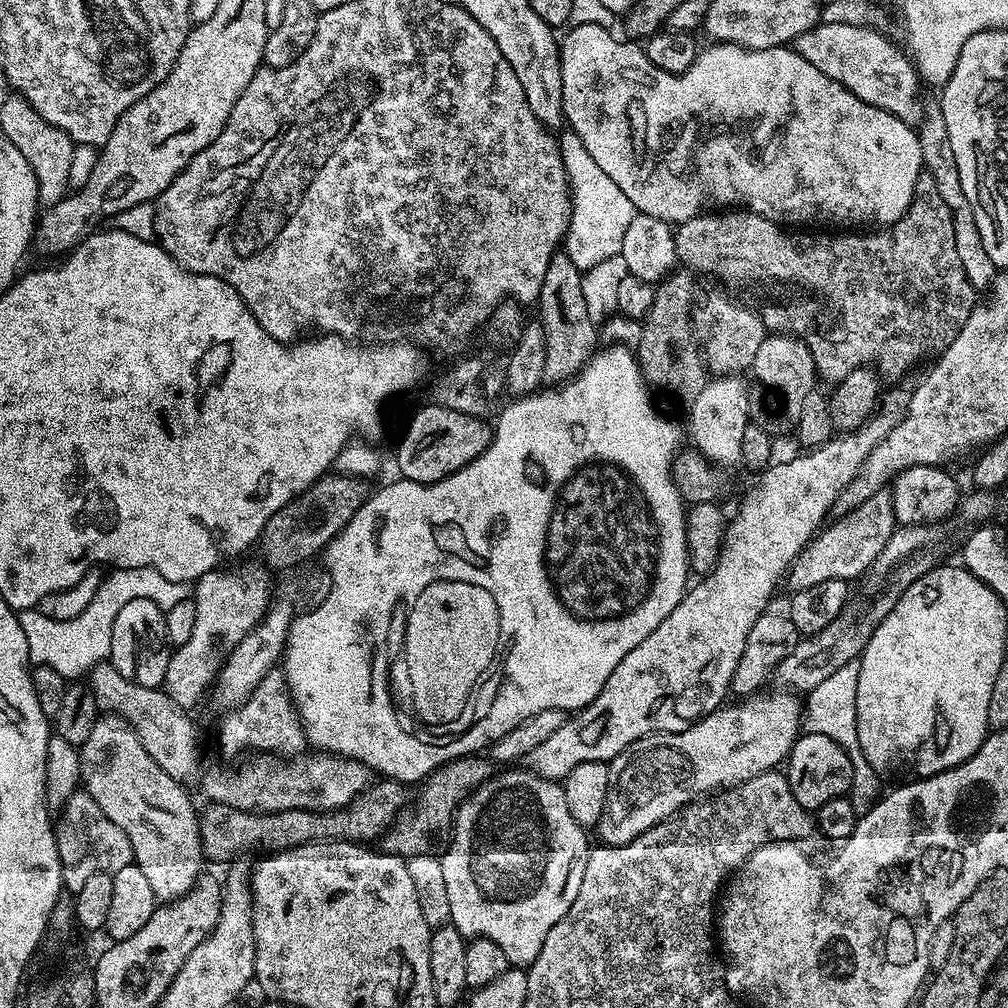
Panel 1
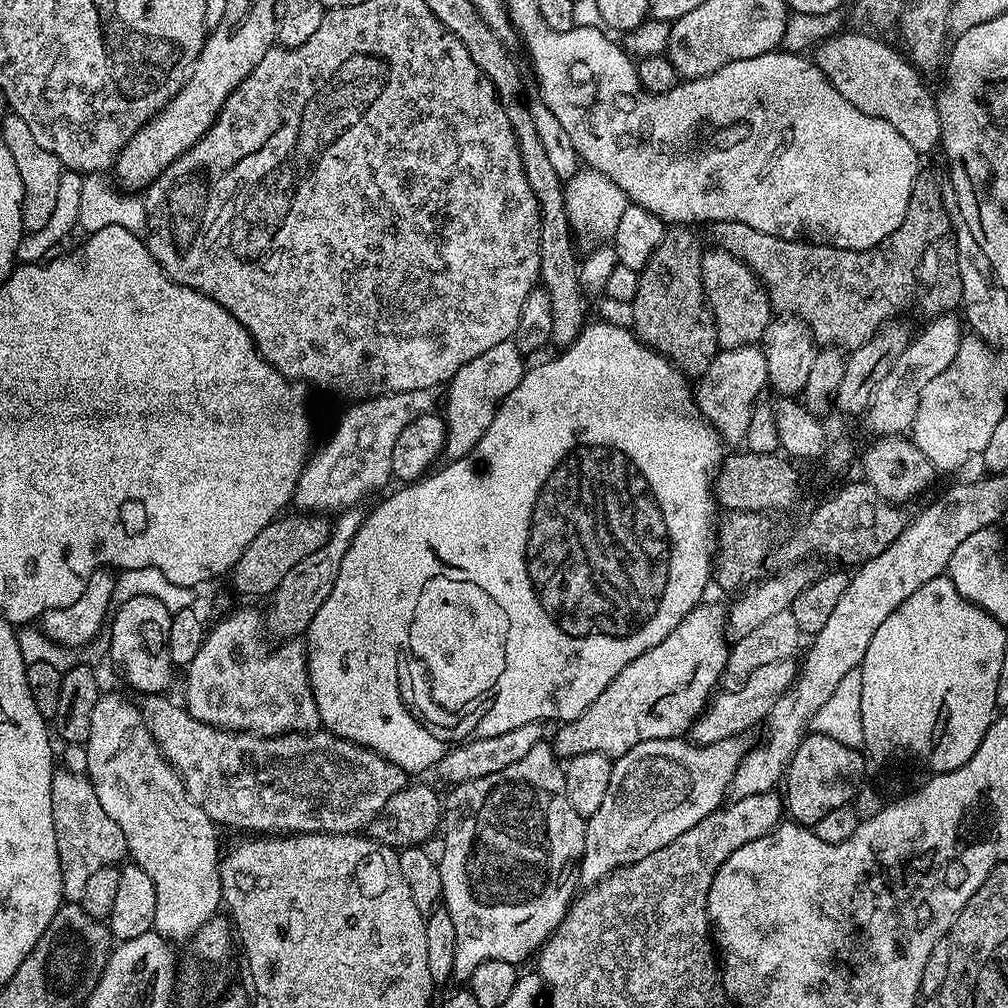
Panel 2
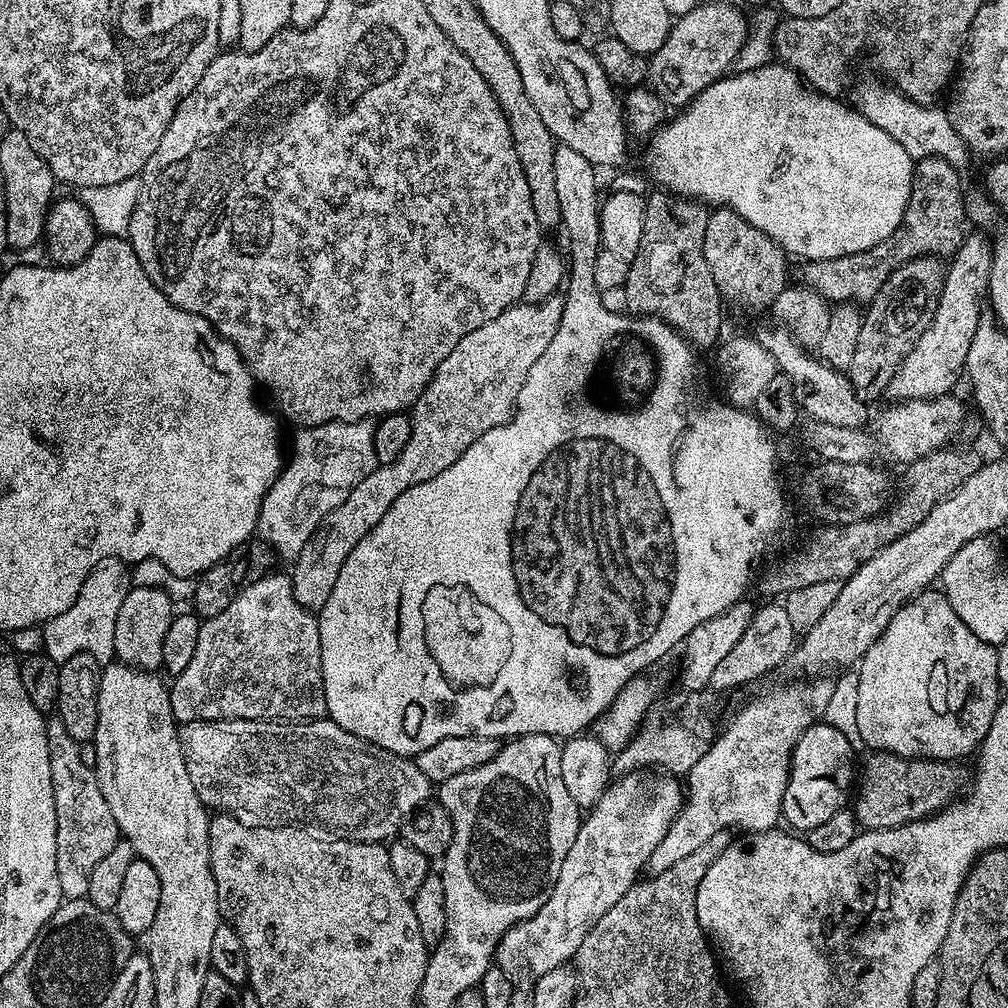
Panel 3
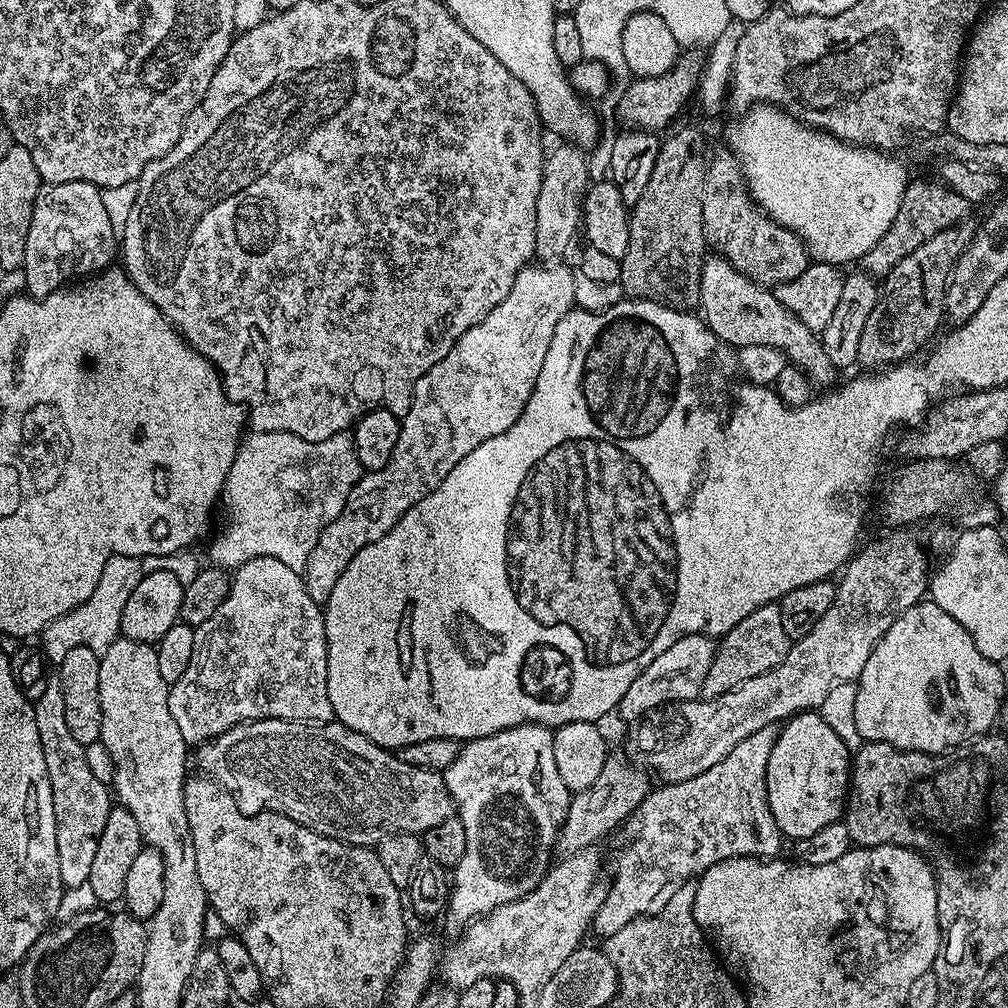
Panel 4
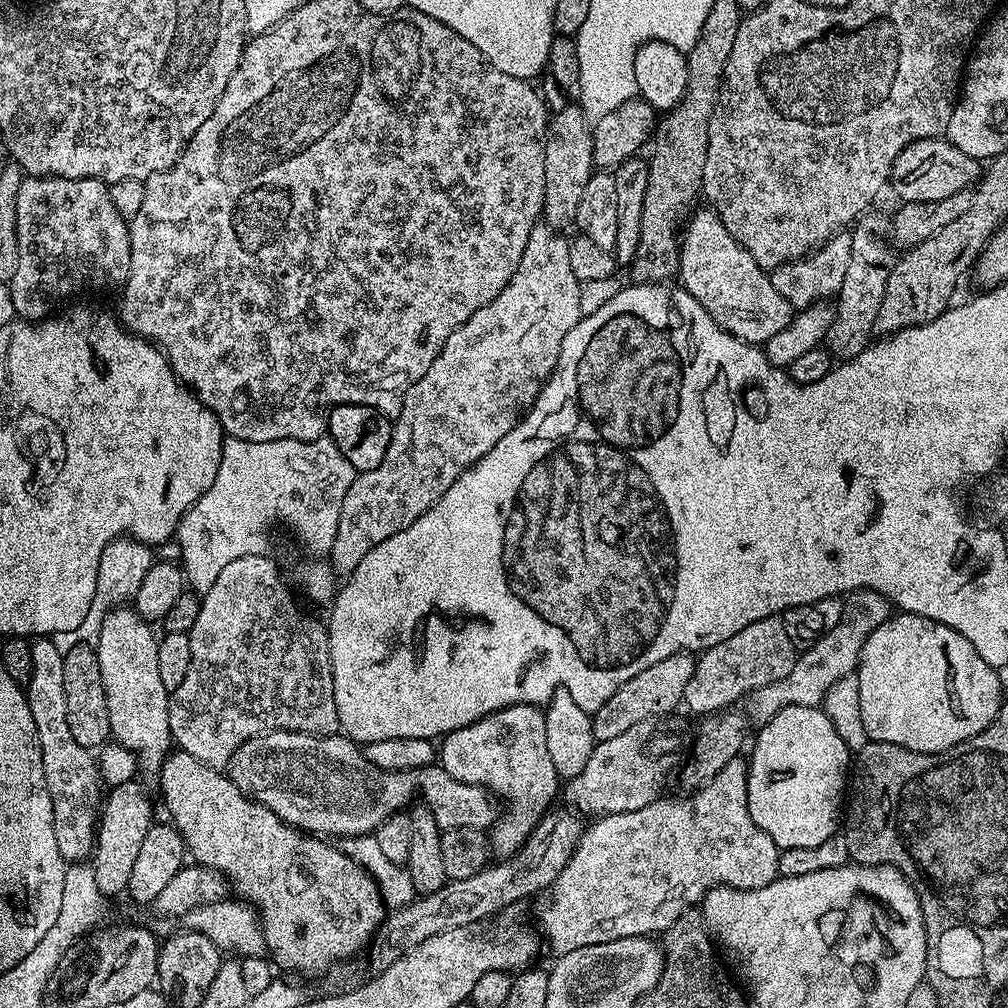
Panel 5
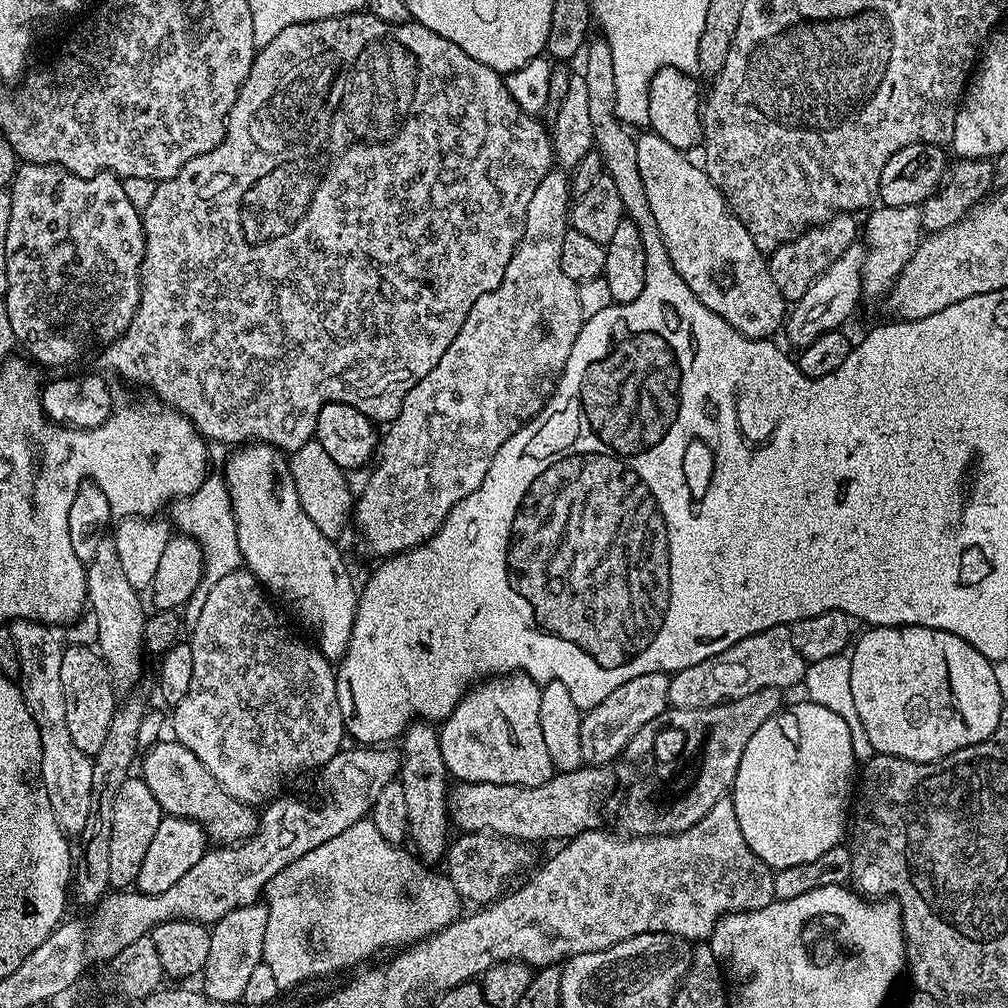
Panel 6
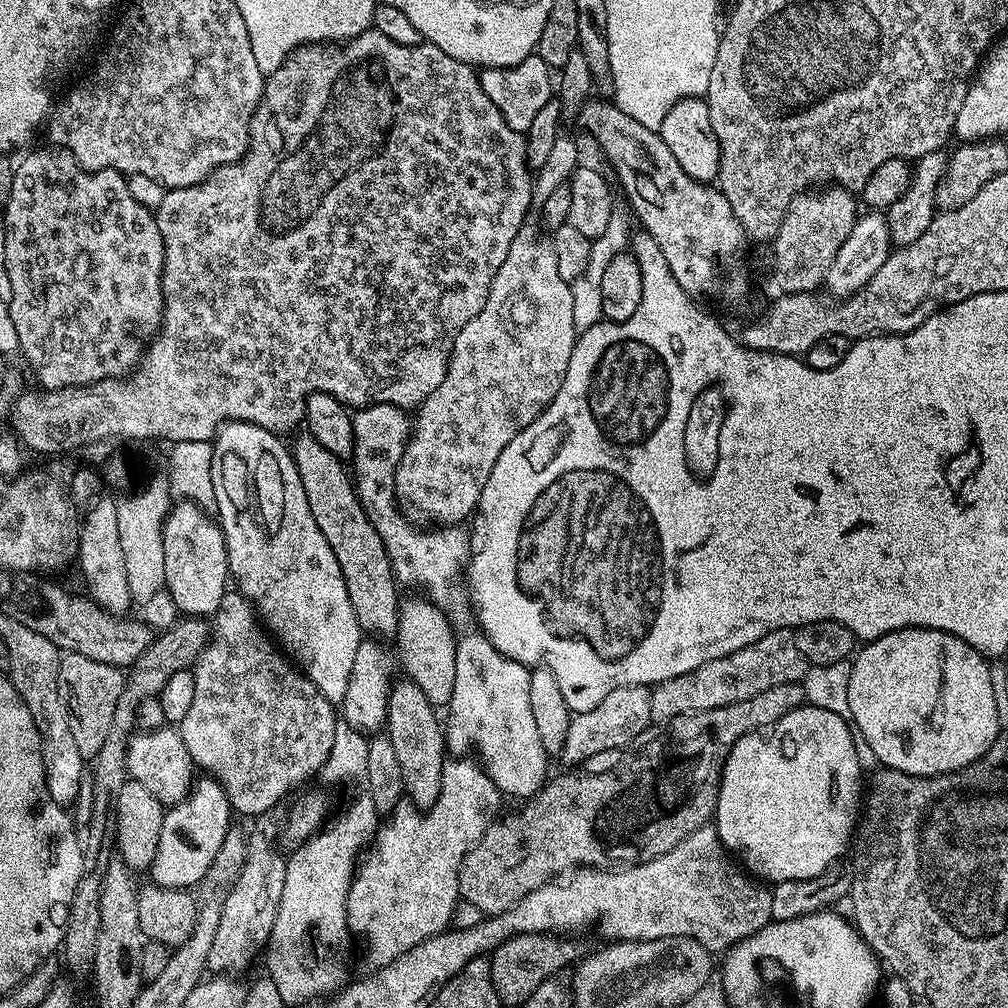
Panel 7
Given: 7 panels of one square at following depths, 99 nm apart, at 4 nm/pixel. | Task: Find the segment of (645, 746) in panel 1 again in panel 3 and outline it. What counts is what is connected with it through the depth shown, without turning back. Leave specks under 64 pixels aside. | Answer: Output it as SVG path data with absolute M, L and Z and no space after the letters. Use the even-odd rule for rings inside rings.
M660 770L625 772L609 783L600 801L581 819L574 846L570 846L570 854L566 854L566 862L562 862L562 874L558 882L554 882L554 890L529 920L515 924L496 947L495 967L510 978L513 993L531 993L536 977L565 967L575 957L582 938L586 938L598 918L602 918L602 914L606 914L606 910L610 910L610 906L614 906L614 902L618 902L626 890L637 883L641 875L639 872L645 871L650 854L654 854L658 842L662 842L666 830L670 830L674 818L680 813L686 792L681 781L679 784L676 780L679 779L675 775Z

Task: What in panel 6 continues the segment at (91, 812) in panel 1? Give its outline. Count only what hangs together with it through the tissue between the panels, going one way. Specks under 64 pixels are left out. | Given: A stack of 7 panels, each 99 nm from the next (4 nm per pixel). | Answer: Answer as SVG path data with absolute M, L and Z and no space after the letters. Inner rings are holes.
M18 619L11 621L8 626L11 633L14 634L14 643L18 645L18 654L22 658L22 670L18 677L20 692L24 696L26 706L30 710L30 714L34 718L34 722L38 726L38 734L42 742L42 774L40 775L40 782L46 790L46 798L50 798L50 806L54 810L54 822L58 822L58 826L64 831L65 836L69 838L79 837L83 833L86 822L90 818L90 778L92 777L92 757L87 756L82 750L78 750L78 746L74 746L74 741L70 739L70 729L66 726L66 698L62 698L62 654L64 653L66 644L65 641L60 641L60 636L55 627L40 624L36 620Z

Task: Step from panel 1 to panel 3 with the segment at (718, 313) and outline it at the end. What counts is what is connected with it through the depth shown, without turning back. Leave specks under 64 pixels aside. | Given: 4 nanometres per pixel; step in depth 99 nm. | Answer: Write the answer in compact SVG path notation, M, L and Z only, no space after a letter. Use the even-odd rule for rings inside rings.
M727 206L713 207L708 213L704 253L706 266L710 266L710 274L714 274L721 297L740 308L749 308L752 312L771 309L774 298L778 298L789 283L788 253L762 234L758 226L750 226L746 218Z

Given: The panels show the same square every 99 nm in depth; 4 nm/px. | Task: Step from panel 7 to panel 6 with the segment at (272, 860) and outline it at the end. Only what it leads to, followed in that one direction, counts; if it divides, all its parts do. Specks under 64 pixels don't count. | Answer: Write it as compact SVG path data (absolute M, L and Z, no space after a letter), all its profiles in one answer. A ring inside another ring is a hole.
M263 903L247 904L238 910L230 910L230 914L223 916L218 923L210 928L210 954L206 954L206 966L202 973L204 985L202 991L214 1002L222 1002L225 1006L243 1001L246 994L246 982L250 978L254 966L258 966L263 958L263 931L266 930L267 908Z

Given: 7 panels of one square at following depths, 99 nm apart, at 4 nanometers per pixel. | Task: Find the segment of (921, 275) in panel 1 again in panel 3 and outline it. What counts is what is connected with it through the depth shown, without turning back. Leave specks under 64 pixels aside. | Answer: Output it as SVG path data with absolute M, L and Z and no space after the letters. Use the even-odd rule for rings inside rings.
M931 156L915 161L912 169L910 198L906 206L906 214L902 218L898 230L894 230L894 234L890 234L890 238L878 242L878 246L874 246L865 252L846 254L842 258L803 261L799 265L799 283L806 288L815 288L829 302L861 302L860 300L871 302L886 282L886 278L890 278L890 274L894 274L894 270L898 266L914 259L915 256L938 256L941 258L955 256L966 239L966 231L964 232L964 224L966 225L964 215L966 192L960 189L960 176L961 173L954 166L950 166L950 162L946 162L940 156Z

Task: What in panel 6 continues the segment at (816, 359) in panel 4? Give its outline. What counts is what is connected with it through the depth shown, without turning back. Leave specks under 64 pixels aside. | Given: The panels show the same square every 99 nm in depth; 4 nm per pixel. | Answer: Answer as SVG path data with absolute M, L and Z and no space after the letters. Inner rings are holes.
M644 130L636 136L636 149L638 150L638 174L642 174L644 185L646 186L646 202L650 206L650 214L654 214L654 222L658 226L658 230L662 234L662 242L666 246L666 254L670 258L670 262L674 266L674 270L678 270L678 274L682 278L682 282L686 282L686 286L690 286L690 290L698 298L698 302L702 302L702 306L706 306L714 314L718 314L718 318L722 318L730 326L734 326L734 330L738 330L743 336L754 340L763 340L765 338L775 337L775 332L779 333L786 323L786 301L783 294L778 290L778 286L774 286L774 278L770 278L770 266L768 265L768 256L758 250L758 246L754 242L754 238L750 238L750 230L746 230L746 226L742 226L742 222L732 209L728 206L728 201L718 190L718 186L714 186L714 182L704 171L699 163L696 164L692 160L687 160L685 153L681 149L670 146L670 142L666 142L666 138L662 138L658 133L651 130Z

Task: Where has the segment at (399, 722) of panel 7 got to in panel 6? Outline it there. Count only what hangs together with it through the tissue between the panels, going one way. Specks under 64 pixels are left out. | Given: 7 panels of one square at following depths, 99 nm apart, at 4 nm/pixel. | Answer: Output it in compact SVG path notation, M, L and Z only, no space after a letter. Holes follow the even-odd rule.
M413 722L408 725L402 737L402 755L400 758L399 781L402 790L406 790L406 814L408 815L408 840L416 847L415 855L426 863L432 864L435 860L443 861L447 847L450 843L448 828L450 829L450 817L448 815L448 794L450 791L450 777L448 767L442 762L442 750L440 749L439 731L431 723Z

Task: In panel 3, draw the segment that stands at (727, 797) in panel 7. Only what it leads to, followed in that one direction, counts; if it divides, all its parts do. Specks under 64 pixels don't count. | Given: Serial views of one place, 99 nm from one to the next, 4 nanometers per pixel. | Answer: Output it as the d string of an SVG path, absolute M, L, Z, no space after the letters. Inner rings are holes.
M823 722L811 724L798 738L792 751L792 765L788 771L788 785L784 795L782 816L793 824L795 831L807 834L849 803L858 776L857 753L846 742L846 734Z

